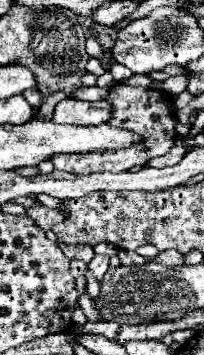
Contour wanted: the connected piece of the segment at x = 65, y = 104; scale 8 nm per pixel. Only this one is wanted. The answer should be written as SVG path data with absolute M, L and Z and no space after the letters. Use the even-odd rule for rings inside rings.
M63 99L57 103L53 113L53 123L67 123L67 125L99 125L107 123L109 119L109 103L107 101L77 101L77 99Z

